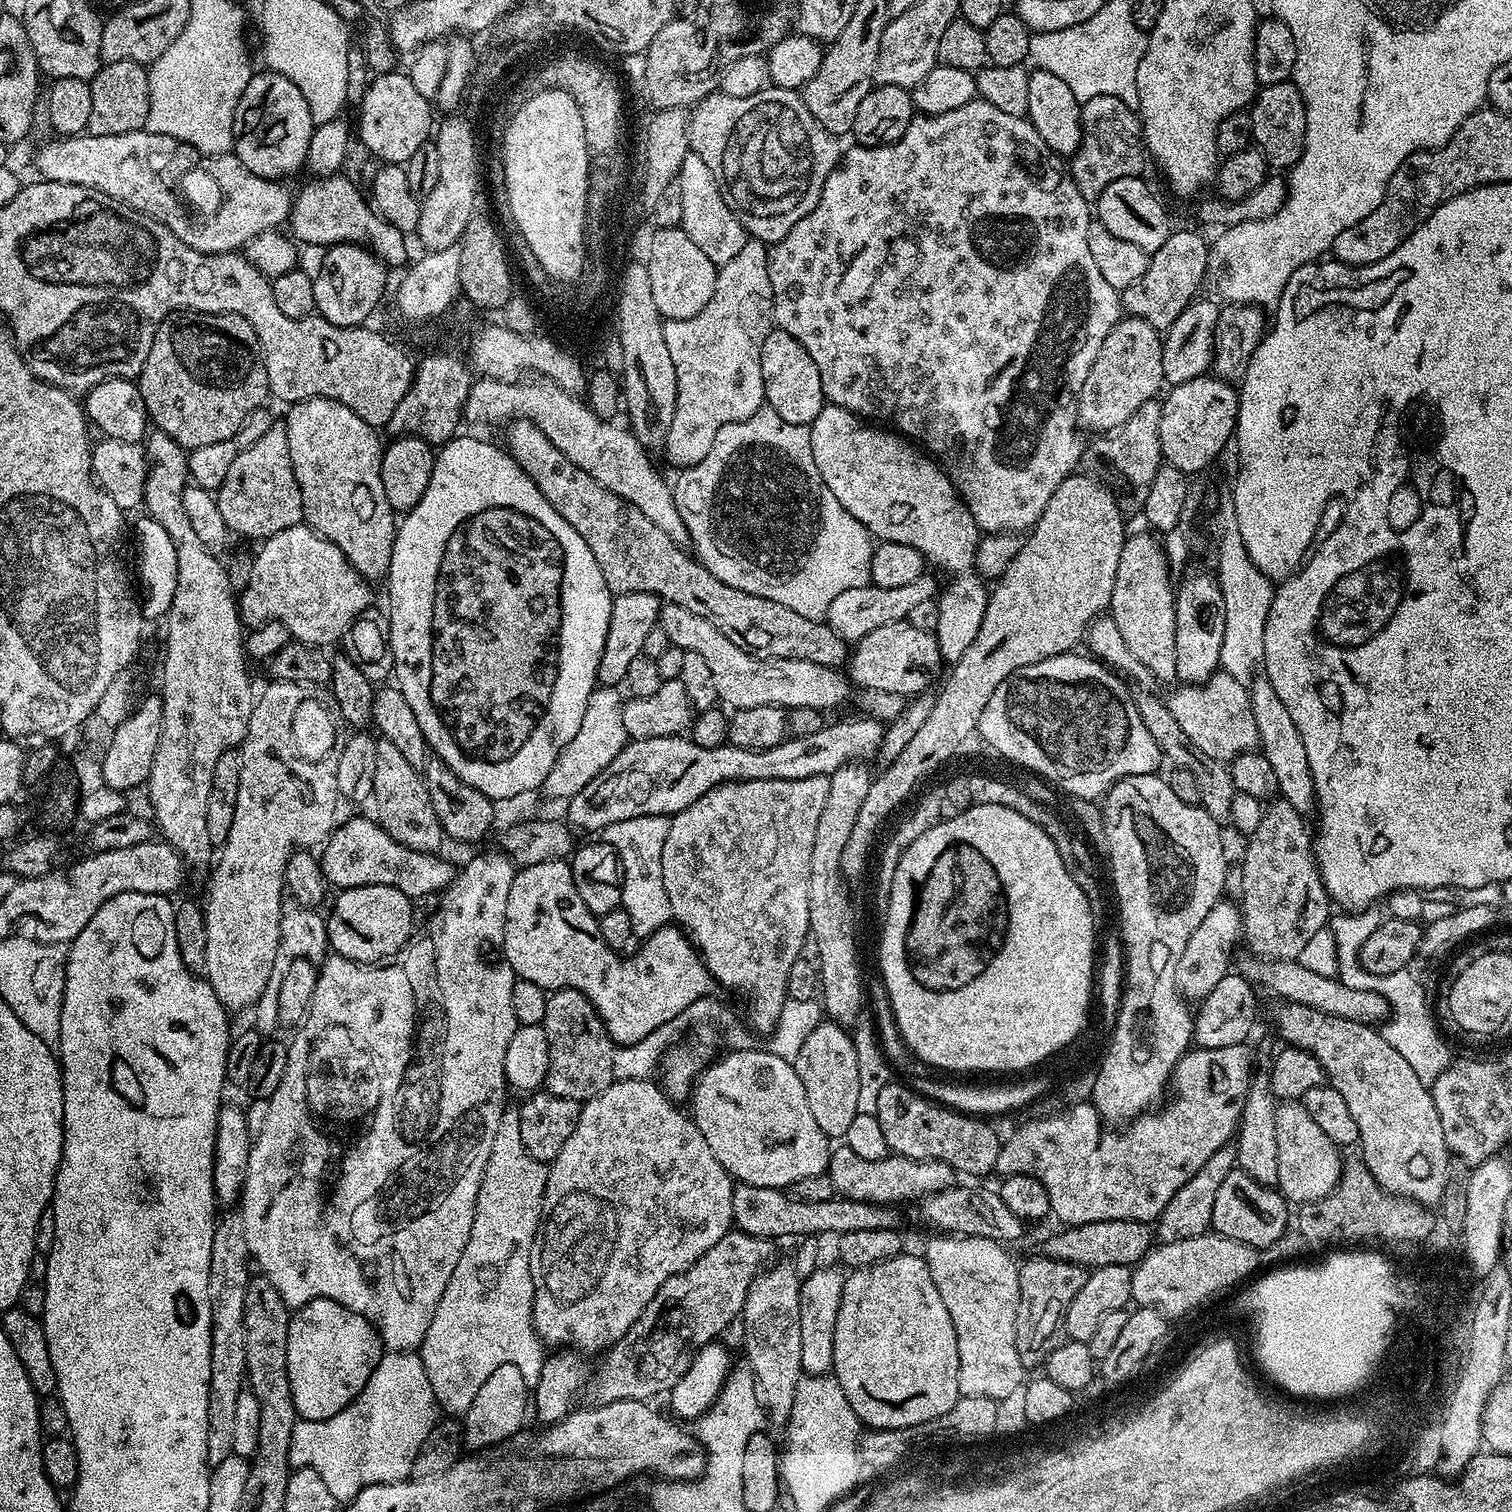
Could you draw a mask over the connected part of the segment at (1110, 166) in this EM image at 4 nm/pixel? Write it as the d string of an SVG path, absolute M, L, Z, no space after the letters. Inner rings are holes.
M1098 94L1098 98L1083 101L1080 110L1080 121L1086 129L1080 148L1070 158L1070 175L1078 190L1089 200L1095 202L1118 178L1140 176L1146 161L1144 143L1144 126L1137 109L1126 106L1122 98L1110 94Z

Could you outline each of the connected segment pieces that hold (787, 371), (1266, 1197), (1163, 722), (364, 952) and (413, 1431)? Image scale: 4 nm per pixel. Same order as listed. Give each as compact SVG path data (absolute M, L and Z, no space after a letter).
M773 327L766 334L766 342L762 342L760 365L767 407L774 409L778 418L786 422L812 425L814 418L818 418L818 414L824 409L826 401L818 366L814 366L814 358L806 354L806 346L802 346L798 338L786 334L786 330Z
M1233 1170L1226 1174L1222 1186L1218 1186L1218 1195L1214 1198L1211 1231L1217 1236L1225 1236L1234 1242L1242 1242L1257 1250L1276 1244L1290 1228L1289 1205L1279 1191L1260 1184L1250 1174Z
M1136 692L1134 696L1136 709L1150 734L1156 739L1156 744L1161 750L1163 759L1169 760L1169 765L1185 768L1194 774L1194 782L1198 782L1198 794L1200 795L1200 807L1204 808L1214 819L1221 822L1228 820L1230 814L1230 802L1236 796L1236 787L1232 784L1232 779L1227 767L1221 761L1210 758L1202 754L1194 745L1188 743L1186 734L1178 726L1174 714L1168 709L1167 703L1163 699L1151 696L1148 692Z
M364 885L357 888L346 888L339 893L340 897L332 904L332 913L327 913L328 943L331 951L347 960L356 960L359 964L375 964L395 957L412 937L413 901L402 891L386 885Z
M385 1351L374 1374L370 1374L368 1384L350 1402L350 1406L346 1406L329 1420L297 1419L290 1434L288 1463L293 1469L309 1467L316 1471L318 1478L326 1482L326 1490L330 1490L336 1500L355 1500L366 1486L395 1484L397 1480L411 1477L411 1467L414 1466L427 1436L438 1423L436 1412L438 1413L438 1405L434 1390L430 1386L430 1378L420 1355L416 1352Z

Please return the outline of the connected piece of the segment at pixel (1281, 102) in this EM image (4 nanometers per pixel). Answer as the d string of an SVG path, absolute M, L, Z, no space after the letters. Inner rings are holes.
M1286 79L1263 85L1251 105L1250 119L1255 147L1264 153L1269 169L1291 170L1300 160L1306 134L1306 106L1296 83Z

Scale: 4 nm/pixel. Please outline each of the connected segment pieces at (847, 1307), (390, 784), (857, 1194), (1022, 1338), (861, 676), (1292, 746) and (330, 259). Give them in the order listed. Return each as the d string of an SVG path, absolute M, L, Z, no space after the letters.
M901 1254L883 1260L877 1264L871 1264L865 1268L857 1268L849 1271L844 1278L842 1290L842 1302L838 1306L838 1318L834 1326L834 1354L832 1355L831 1375L842 1386L854 1414L860 1419L861 1425L869 1429L905 1429L912 1430L919 1424L928 1424L931 1420L938 1421L944 1418L957 1399L961 1397L960 1383L958 1382L958 1338L954 1334L954 1322L950 1318L950 1310L946 1310L946 1302L942 1302L942 1294L938 1294L938 1286L934 1282L932 1272L928 1269L928 1263L923 1255L908 1256Z
M383 738L376 740L370 804L376 807L376 823L394 842L409 847L410 850L428 853L439 853L440 847L446 844L446 837L438 822L438 814L434 814L423 775L417 768L410 766L410 762L406 762L406 758L390 741Z
M847 1146L839 1147L831 1149L826 1175L834 1186L836 1196L845 1200L900 1206L903 1200L920 1202L936 1192L946 1191L958 1180L957 1173L944 1160L915 1160L909 1156L890 1154L885 1160L866 1162L866 1158L858 1158L858 1154Z
M1040 1254L1034 1260L1028 1260L1019 1265L1018 1294L1020 1301L1016 1303L1016 1345L1018 1346L1018 1358L1023 1362L1025 1369L1032 1370L1036 1364L1036 1344L1038 1337L1034 1330L1047 1316L1056 1316L1063 1313L1072 1299L1082 1290L1084 1285L1085 1269L1077 1264L1053 1260L1047 1254Z
M908 620L878 626L859 639L860 649L852 656L846 672L857 685L877 692L909 694L916 688L916 668L936 668L942 664L939 639L929 629L916 628Z
M1260 674L1251 681L1250 695L1254 710L1254 726L1258 726L1258 748L1263 752L1266 762L1274 770L1274 778L1278 778L1279 793L1282 798L1294 806L1301 814L1313 811L1316 791L1310 774L1310 762L1306 762L1306 746L1302 746L1302 738L1298 734L1298 726L1294 726L1294 718L1290 718L1290 710L1282 706L1282 698L1274 694L1274 686L1268 677Z
M360 242L333 244L325 252L328 253L324 256L320 273L312 276L316 312L323 320L339 328L361 327L384 296L389 269L371 248Z

